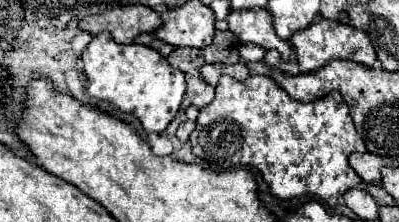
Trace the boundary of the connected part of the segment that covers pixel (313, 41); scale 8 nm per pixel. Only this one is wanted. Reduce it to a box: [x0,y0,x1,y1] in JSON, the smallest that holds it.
[291,22,377,72]

